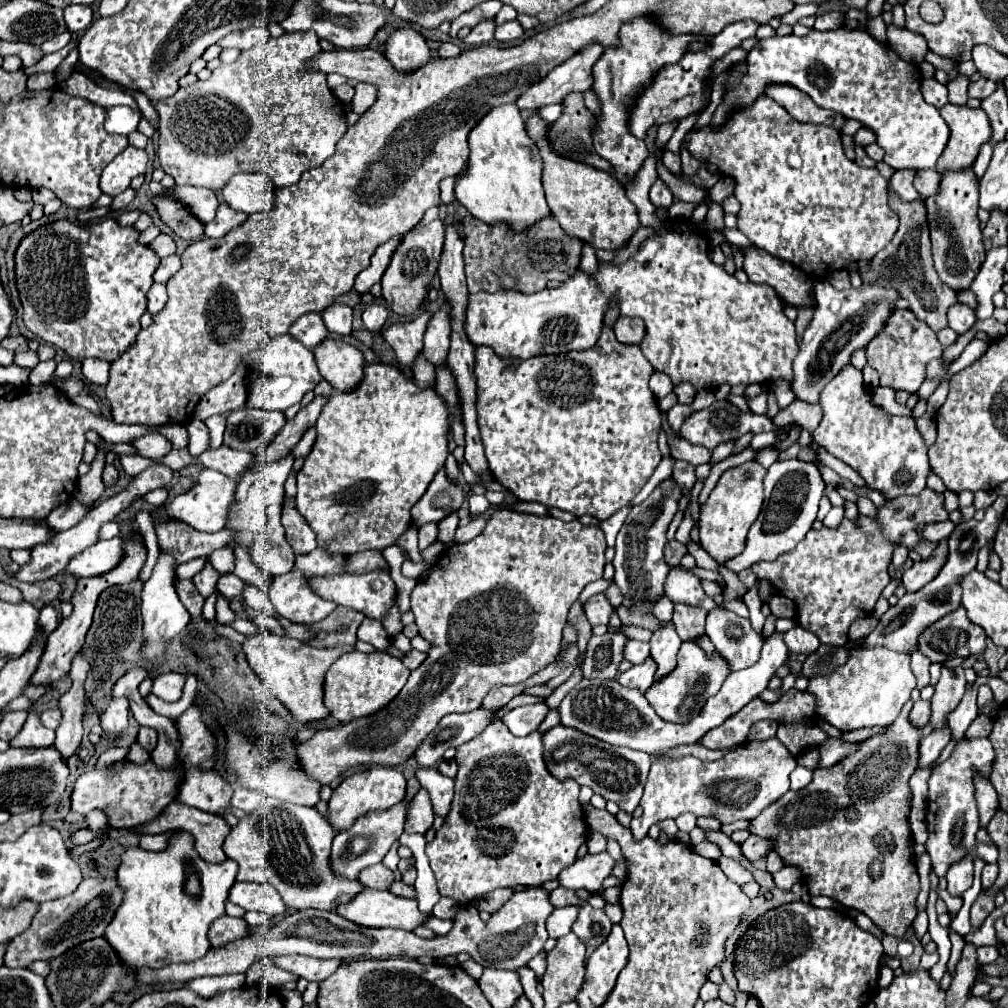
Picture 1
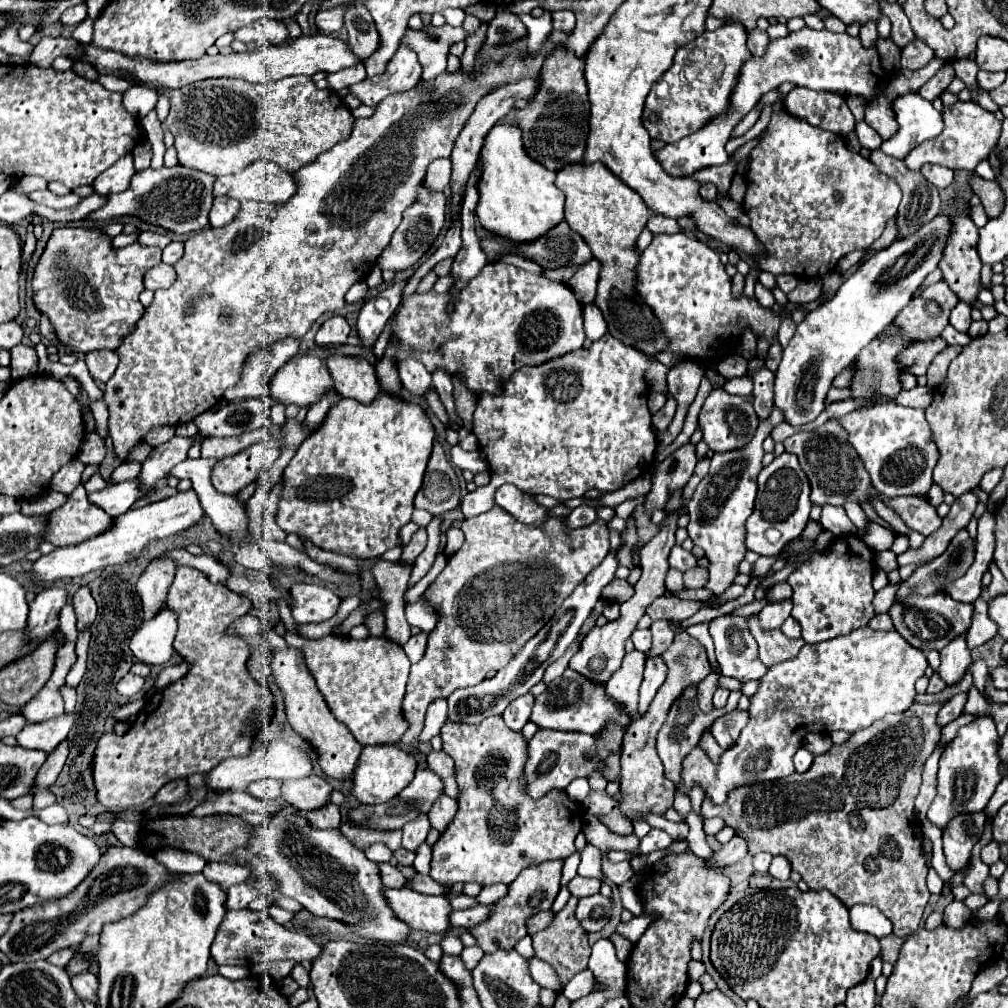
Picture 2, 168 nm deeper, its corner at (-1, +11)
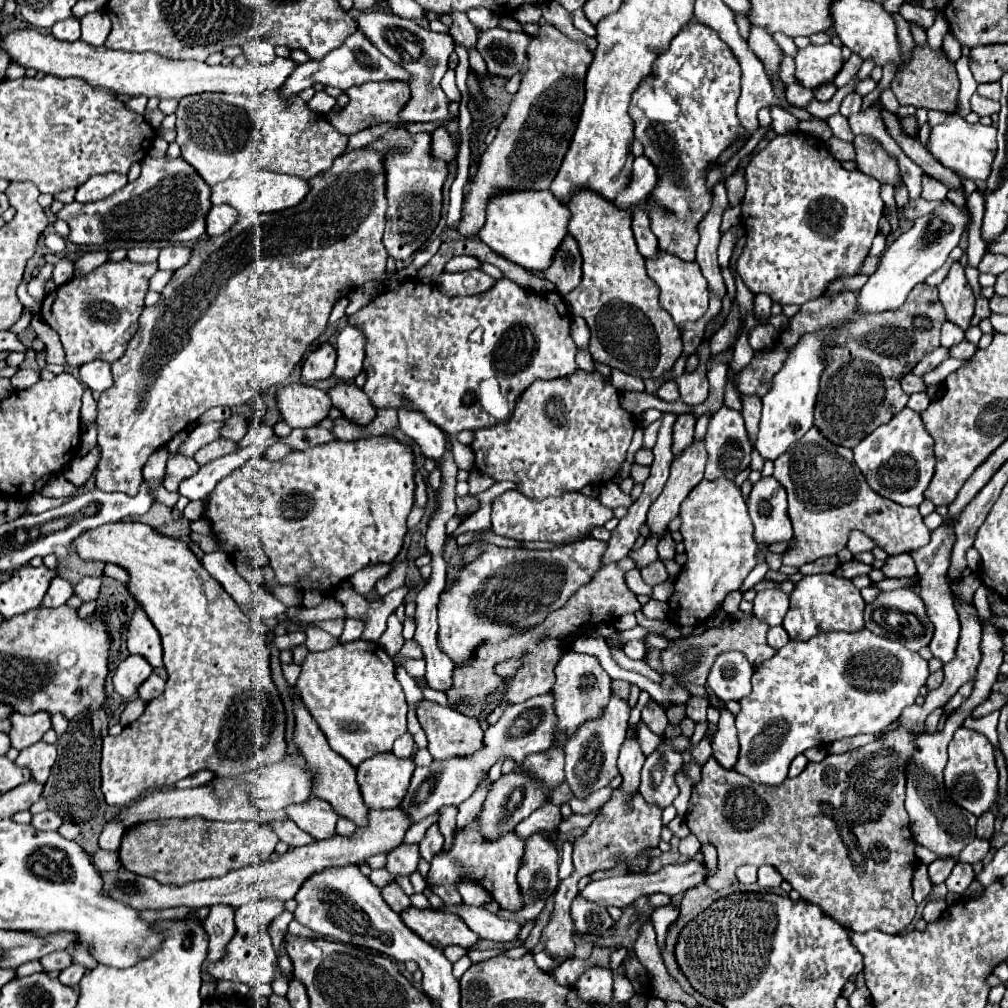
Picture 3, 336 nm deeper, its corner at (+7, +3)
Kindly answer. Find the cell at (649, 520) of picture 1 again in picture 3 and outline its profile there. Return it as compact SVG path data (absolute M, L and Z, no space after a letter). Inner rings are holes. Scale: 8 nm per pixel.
M690 413L678 415L676 425L674 425L674 443L672 443L674 459L676 459L680 453L684 453L684 449L686 449L688 445L692 445L694 425L696 425L696 419L694 419Z

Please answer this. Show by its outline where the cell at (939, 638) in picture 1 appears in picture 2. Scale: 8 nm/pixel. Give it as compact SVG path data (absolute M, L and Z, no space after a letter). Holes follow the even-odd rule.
M936 593L936 595L930 595L930 597L912 595L912 597L906 597L904 601L894 603L888 609L888 615L894 623L894 629L912 647L918 647L922 651L930 651L930 649L940 651L944 645L948 645L948 641L952 641L952 637L958 637L960 633L968 631L970 621L972 621L972 605L952 601L944 593Z

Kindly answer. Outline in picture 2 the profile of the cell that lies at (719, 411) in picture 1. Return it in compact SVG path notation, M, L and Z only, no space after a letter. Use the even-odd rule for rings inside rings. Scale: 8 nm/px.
M714 387L712 393L708 395L702 411L700 411L698 425L704 433L702 441L708 443L708 447L714 453L724 453L724 451L734 451L734 449L746 447L748 441L754 437L756 427L758 427L758 417L756 417L754 407L752 407L752 397L728 395L724 389Z

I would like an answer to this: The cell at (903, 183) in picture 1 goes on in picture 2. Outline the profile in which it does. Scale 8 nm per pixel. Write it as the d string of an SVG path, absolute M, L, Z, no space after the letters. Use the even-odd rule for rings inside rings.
M958 101L952 107L944 109L944 131L938 137L924 141L916 149L912 149L912 153L908 153L904 163L908 165L908 169L914 171L918 171L924 164L938 164L950 169L974 171L974 167L980 161L988 159L998 139L1000 139L1000 121L994 117L994 113L988 113L978 103Z

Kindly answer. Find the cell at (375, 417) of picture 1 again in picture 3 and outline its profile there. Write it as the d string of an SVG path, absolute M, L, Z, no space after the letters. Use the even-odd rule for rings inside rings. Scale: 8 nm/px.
M392 435L356 441L328 441L304 451L292 451L280 461L250 459L224 477L206 497L210 519L222 549L234 559L262 549L280 585L334 591L344 579L370 563L392 563L406 535L406 519L414 505L414 453Z

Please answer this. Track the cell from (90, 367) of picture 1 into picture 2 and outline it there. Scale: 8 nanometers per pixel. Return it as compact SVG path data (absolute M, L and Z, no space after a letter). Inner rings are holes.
M92 351L92 353L86 353L84 361L86 361L88 369L90 369L92 379L102 381L102 383L106 383L114 375L114 371L118 367L116 351Z

